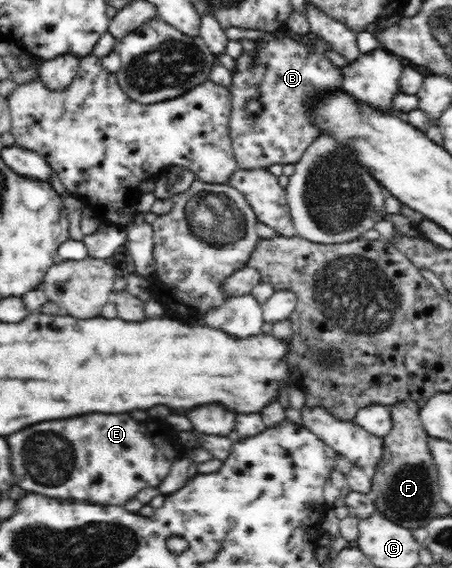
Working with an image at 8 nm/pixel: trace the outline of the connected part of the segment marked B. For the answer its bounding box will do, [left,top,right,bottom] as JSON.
[229,30,345,169]

